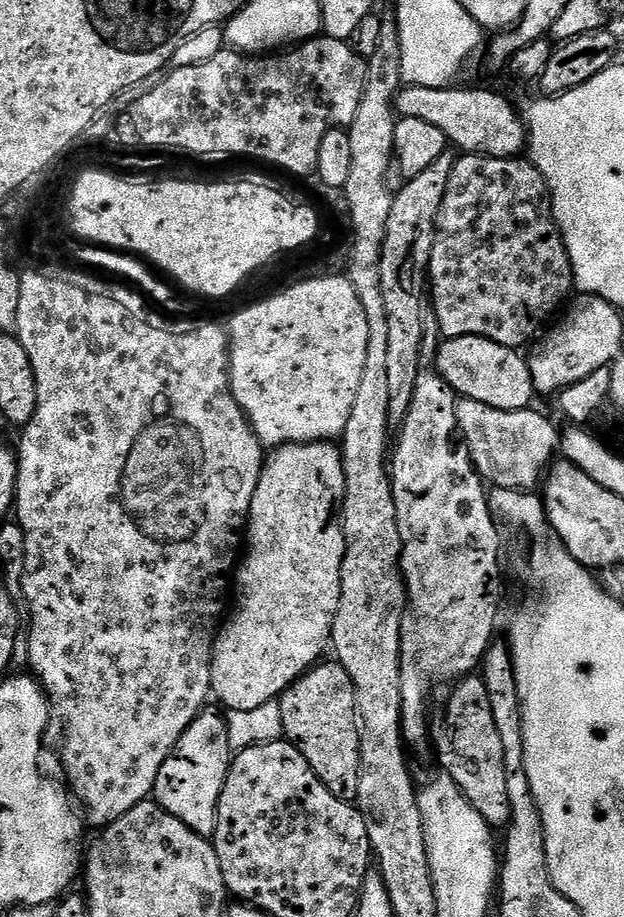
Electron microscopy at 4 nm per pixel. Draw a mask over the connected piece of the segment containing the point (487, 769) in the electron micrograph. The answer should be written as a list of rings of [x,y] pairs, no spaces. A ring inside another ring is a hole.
[[[473,674],[459,681],[452,690],[452,697],[444,704],[440,724],[433,723],[430,728],[434,748],[436,744],[436,752],[440,755],[440,768],[457,784],[486,823],[493,829],[503,829],[512,818],[510,793],[506,790],[502,738],[498,738],[498,726],[494,726],[486,686],[479,675]]]

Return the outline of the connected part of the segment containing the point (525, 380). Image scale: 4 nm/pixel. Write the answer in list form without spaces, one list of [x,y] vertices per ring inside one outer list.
[[[459,336],[453,340],[445,339],[441,343],[440,349],[436,352],[434,361],[435,371],[440,373],[440,377],[453,388],[457,397],[474,399],[477,402],[484,402],[488,406],[496,407],[504,411],[521,411],[529,407],[536,396],[533,386],[533,379],[530,378],[530,370],[527,359],[521,355],[517,349],[507,348],[490,338],[481,336]]]

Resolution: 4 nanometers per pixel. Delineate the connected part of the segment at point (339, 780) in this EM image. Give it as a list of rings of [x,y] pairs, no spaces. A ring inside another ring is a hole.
[[[338,662],[317,663],[295,680],[278,701],[281,706],[283,739],[310,762],[314,774],[339,800],[355,801],[360,773],[360,725],[356,714],[356,691],[350,674]]]

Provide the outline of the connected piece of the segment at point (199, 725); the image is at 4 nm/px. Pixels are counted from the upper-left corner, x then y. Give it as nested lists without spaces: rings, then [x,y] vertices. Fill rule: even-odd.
[[[205,710],[182,734],[172,752],[162,762],[154,789],[155,803],[165,808],[178,822],[190,826],[200,836],[215,837],[218,826],[218,802],[228,777],[228,765],[234,751],[228,741],[228,724],[223,715]]]

